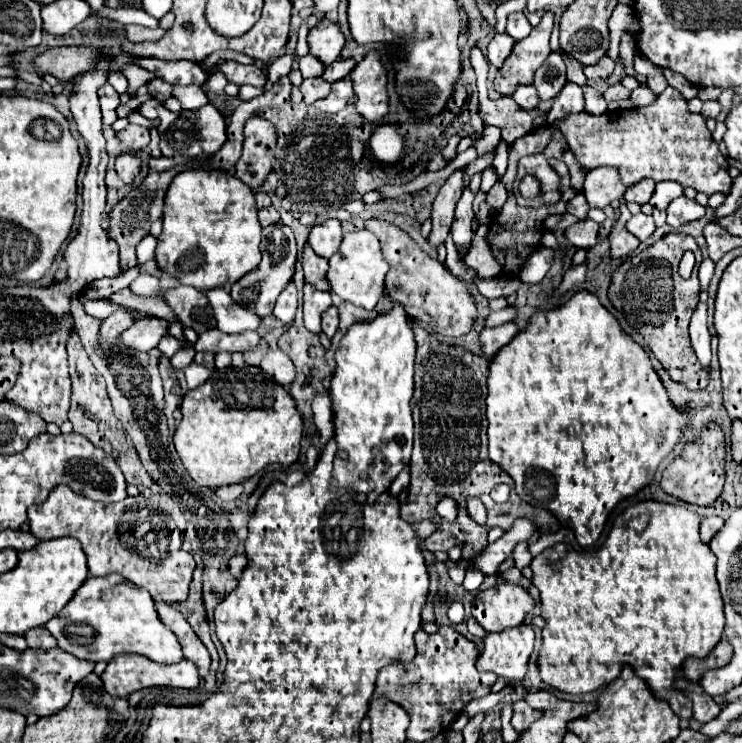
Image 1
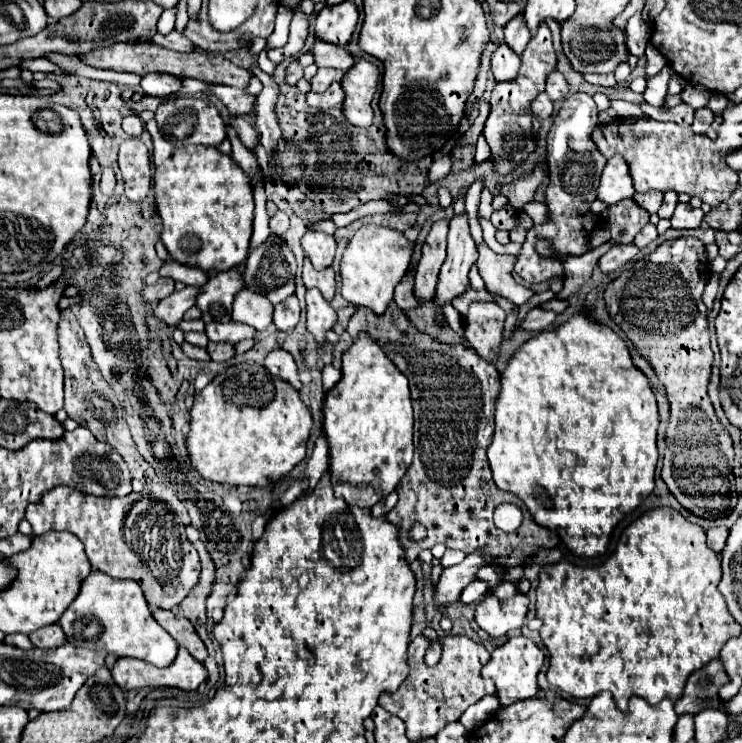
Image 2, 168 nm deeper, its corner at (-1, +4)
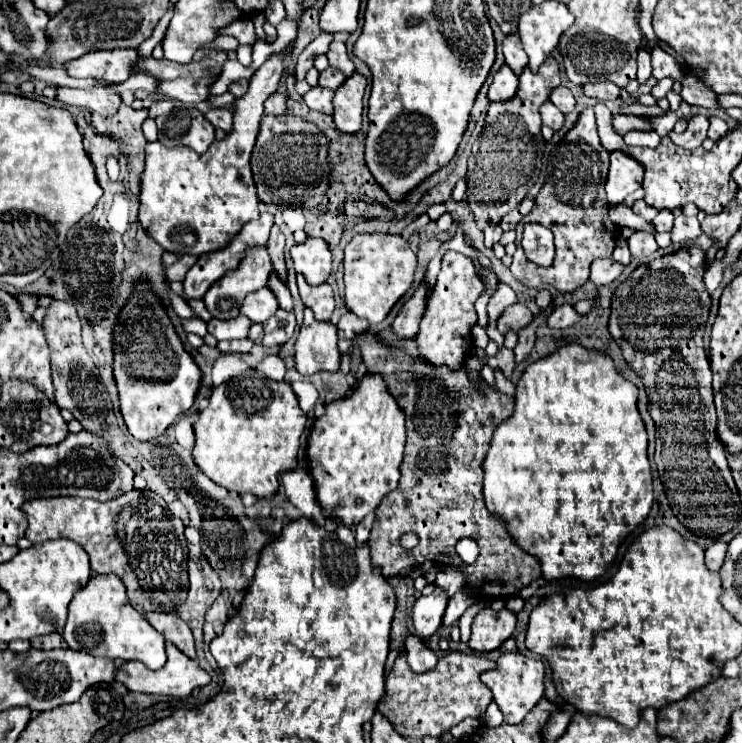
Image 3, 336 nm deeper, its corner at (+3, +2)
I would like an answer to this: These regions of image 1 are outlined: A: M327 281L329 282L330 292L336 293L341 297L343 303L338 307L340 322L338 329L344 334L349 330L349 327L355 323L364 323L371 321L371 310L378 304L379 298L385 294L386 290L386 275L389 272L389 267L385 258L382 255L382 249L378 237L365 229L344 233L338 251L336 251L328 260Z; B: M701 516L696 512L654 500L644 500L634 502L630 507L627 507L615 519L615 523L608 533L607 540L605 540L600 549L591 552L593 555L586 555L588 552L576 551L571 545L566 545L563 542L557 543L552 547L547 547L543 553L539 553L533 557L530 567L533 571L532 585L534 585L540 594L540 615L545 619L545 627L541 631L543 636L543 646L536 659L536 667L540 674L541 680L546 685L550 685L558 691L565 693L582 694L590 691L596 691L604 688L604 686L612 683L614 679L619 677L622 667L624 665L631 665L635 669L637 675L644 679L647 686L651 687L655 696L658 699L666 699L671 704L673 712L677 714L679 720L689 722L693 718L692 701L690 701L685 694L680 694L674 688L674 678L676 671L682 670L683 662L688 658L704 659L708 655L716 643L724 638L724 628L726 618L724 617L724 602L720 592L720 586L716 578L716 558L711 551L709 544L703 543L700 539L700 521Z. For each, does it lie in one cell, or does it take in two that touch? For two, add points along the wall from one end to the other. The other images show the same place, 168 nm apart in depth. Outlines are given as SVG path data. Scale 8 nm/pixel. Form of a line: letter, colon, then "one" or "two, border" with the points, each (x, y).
A: two, border (343, 302), (352, 302), (370, 310)
B: one

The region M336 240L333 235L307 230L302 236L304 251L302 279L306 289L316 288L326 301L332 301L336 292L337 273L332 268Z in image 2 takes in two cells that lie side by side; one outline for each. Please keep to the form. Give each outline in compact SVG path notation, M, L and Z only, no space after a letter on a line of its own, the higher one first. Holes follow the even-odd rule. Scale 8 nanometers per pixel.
M307 230L301 240L305 258L312 263L316 271L332 266L336 244L333 235L313 230Z
M304 258L303 264L302 279L306 289L316 288L326 301L332 301L336 292L336 277L338 275L332 266L323 269L323 271L316 271L307 258Z

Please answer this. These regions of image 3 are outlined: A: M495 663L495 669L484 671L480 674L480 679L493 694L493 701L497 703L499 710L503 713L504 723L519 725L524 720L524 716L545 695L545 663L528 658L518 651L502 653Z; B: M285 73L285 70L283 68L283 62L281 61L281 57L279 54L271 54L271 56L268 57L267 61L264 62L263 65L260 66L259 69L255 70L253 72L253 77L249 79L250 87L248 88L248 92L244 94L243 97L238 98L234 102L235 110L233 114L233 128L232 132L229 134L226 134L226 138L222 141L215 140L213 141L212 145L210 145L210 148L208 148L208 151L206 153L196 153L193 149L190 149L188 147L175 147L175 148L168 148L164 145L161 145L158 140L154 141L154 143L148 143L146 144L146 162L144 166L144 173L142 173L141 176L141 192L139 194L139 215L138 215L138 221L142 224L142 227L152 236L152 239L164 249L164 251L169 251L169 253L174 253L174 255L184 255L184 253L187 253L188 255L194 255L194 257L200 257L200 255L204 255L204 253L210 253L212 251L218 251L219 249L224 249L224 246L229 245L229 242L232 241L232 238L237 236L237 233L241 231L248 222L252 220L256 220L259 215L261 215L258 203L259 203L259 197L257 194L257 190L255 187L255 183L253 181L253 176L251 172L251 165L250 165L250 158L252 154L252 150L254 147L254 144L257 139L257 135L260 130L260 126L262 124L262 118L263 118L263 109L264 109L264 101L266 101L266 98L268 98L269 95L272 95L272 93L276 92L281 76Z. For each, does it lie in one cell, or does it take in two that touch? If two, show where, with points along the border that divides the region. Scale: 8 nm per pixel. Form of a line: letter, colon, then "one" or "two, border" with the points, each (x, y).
A: one
B: one

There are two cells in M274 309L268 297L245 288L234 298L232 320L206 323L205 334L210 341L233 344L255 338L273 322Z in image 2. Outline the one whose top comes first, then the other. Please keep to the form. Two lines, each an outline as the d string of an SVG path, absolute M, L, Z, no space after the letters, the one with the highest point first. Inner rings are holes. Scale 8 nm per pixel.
M245 288L234 298L232 320L248 324L254 327L258 334L262 334L273 322L274 309L275 304L272 304L268 297Z
M231 320L227 322L211 322L205 324L205 334L210 341L229 342L233 344L257 337L254 327L248 324L237 323Z

